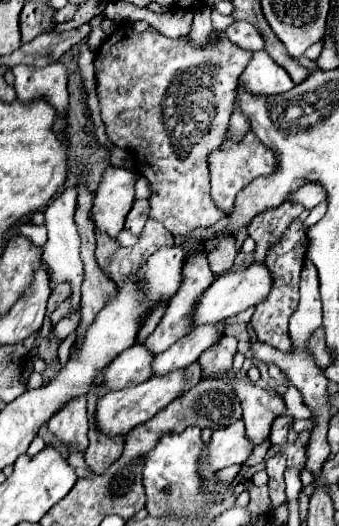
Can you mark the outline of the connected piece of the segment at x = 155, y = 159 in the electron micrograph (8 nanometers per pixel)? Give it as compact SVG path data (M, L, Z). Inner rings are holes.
M123 24L121 30L115 30L113 36L109 36L109 44L111 56L97 56L95 58L95 78L97 78L97 96L99 96L99 106L101 106L101 122L105 124L105 134L107 138L117 146L117 148L131 148L137 150L135 154L141 158L141 162L145 162L149 168L139 168L139 172L149 180L151 184L151 218L157 218L159 222L163 222L163 226L173 234L173 236L187 236L197 228L207 228L211 224L215 224L217 220L221 220L225 214L213 204L213 198L209 194L209 168L207 168L207 156L211 150L217 150L221 146L223 134L229 128L229 118L233 114L233 100L235 100L235 90L237 90L237 82L241 72L245 70L245 66L249 64L249 60L253 58L253 52L237 48L235 44L231 44L225 34L219 36L219 40L215 40L213 44L205 46L205 48L193 48L187 40L171 40L167 36L163 36L159 30L149 28L137 36L133 36L133 30L129 24Z

